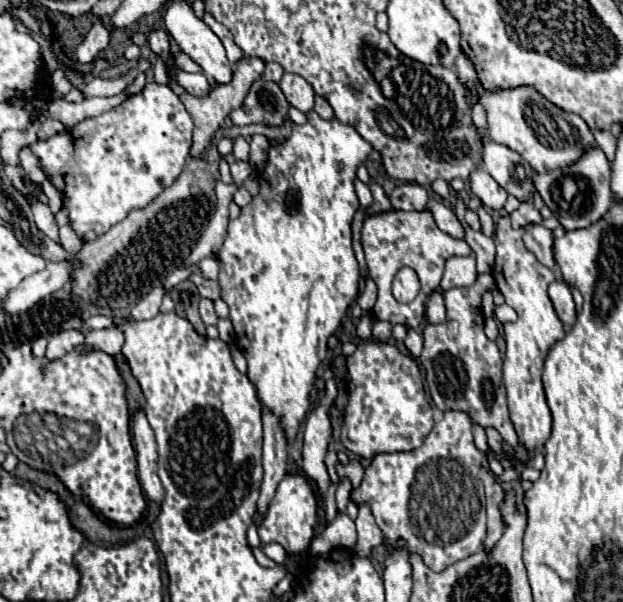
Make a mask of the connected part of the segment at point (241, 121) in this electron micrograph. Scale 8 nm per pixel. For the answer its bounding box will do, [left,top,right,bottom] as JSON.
[231,79,289,127]

